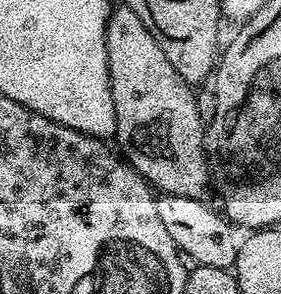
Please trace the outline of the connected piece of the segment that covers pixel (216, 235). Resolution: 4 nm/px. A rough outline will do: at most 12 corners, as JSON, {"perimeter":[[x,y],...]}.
{"perimeter":[[161,193],[159,219],[190,262],[232,270],[238,230],[196,197]]}

